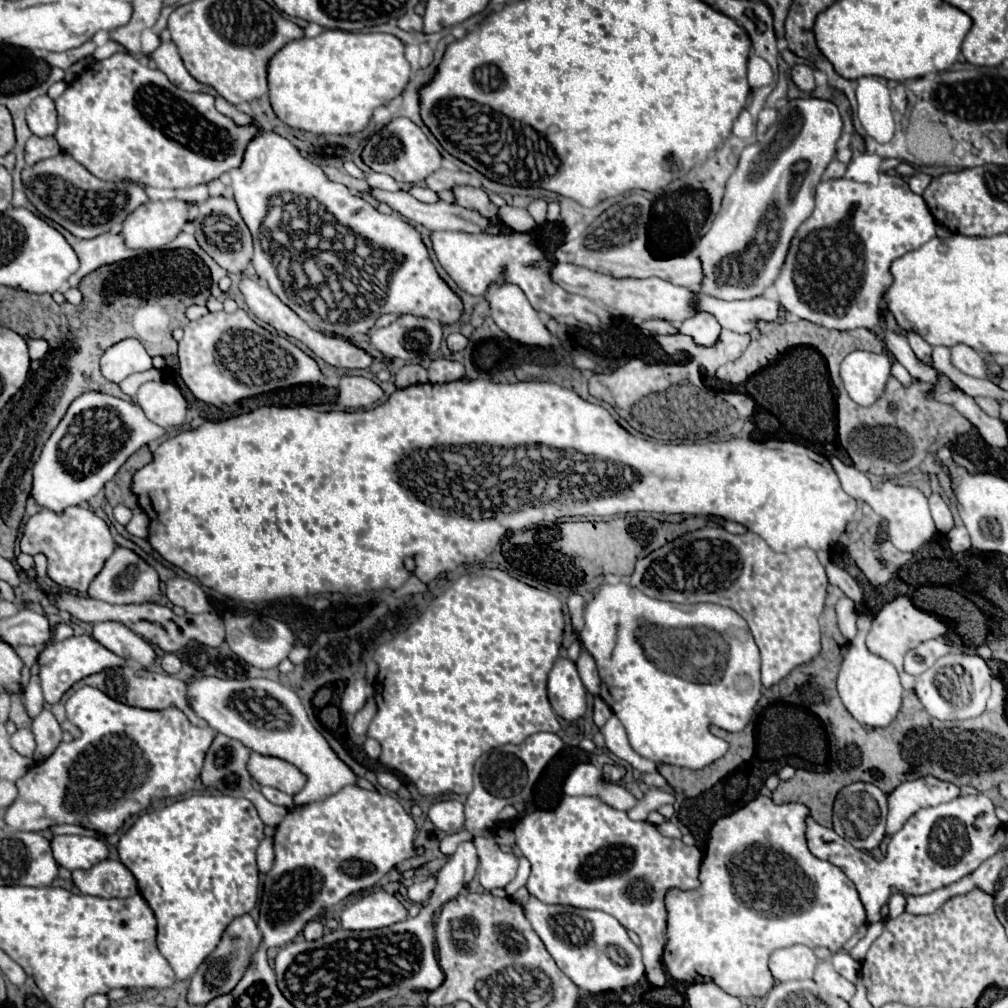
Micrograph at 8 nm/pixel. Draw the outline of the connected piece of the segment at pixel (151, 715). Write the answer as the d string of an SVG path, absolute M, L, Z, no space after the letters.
M82 686L80 690L76 690L68 702L66 702L66 714L68 714L68 720L72 724L76 724L82 732L82 736L78 740L72 740L68 744L60 744L56 748L56 752L52 752L52 756L48 756L48 760L44 760L44 764L34 764L20 780L16 780L16 788L18 788L18 798L6 808L6 814L4 814L4 822L10 826L10 828L16 828L16 830L32 830L32 832L38 832L38 830L46 830L48 826L52 824L64 824L64 822L70 822L70 824L82 824L84 828L92 828L96 834L100 836L106 836L106 834L114 834L118 832L124 822L130 818L130 816L136 816L140 814L142 810L146 810L154 800L160 800L162 796L164 798L170 798L170 796L184 796L188 790L194 788L194 780L200 776L200 770L202 770L202 762L204 762L204 754L206 750L210 748L212 740L214 740L214 730L210 728L198 728L194 724L190 724L190 720L184 716L184 712L180 712L178 708L164 708L160 712L156 710L146 710L146 708L132 708L128 704L122 704L118 700L112 700L108 698L104 692L100 692L98 688L92 688L92 686Z

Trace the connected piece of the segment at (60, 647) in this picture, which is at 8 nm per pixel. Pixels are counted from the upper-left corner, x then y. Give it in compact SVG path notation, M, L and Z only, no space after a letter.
M88 634L46 644L38 654L38 668L40 668L38 676L40 676L40 686L44 692L46 704L50 704L50 706L56 704L64 696L64 692L78 680L82 680L90 674L102 672L106 668L116 668L116 666L124 666L124 660L120 656L112 654L108 648L104 648L100 642L96 642Z

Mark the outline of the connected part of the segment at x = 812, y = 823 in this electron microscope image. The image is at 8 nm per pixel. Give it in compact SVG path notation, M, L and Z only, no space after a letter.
M984 794L958 796L948 804L922 808L908 818L898 836L892 836L884 860L874 860L868 852L852 848L848 840L838 836L832 828L820 826L812 816L806 820L808 850L826 862L838 866L858 888L862 904L866 908L866 922L874 924L880 918L880 908L888 902L890 888L910 896L928 894L942 886L948 886L968 872L976 870L988 856L994 856L1004 848L1004 824L994 814L994 804Z

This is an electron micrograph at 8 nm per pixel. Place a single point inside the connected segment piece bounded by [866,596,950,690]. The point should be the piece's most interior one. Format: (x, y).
(899, 626)

